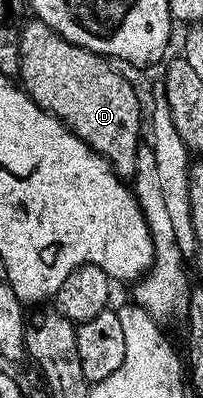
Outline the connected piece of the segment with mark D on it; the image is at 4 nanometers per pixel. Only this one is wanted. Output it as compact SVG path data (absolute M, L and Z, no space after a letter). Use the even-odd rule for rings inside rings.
M29 21L22 25L19 40L17 74L21 89L34 104L54 114L71 133L107 159L121 179L132 179L137 149L143 144L143 102L135 96L135 88L115 72L104 54L79 48L63 40L47 24Z

